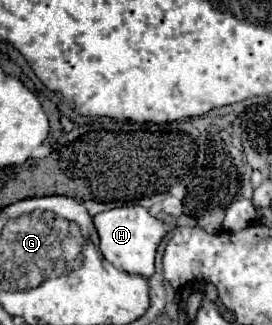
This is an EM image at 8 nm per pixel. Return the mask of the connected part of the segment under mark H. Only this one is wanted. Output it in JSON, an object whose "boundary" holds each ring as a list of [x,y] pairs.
{"boundary":[[[127,204],[107,212],[101,212],[93,218],[95,230],[99,234],[101,240],[101,252],[103,256],[119,270],[127,272],[127,274],[139,274],[149,278],[155,272],[155,250],[161,242],[161,238],[165,236],[165,228],[163,224],[153,218],[147,208],[139,206],[139,204]]]}

